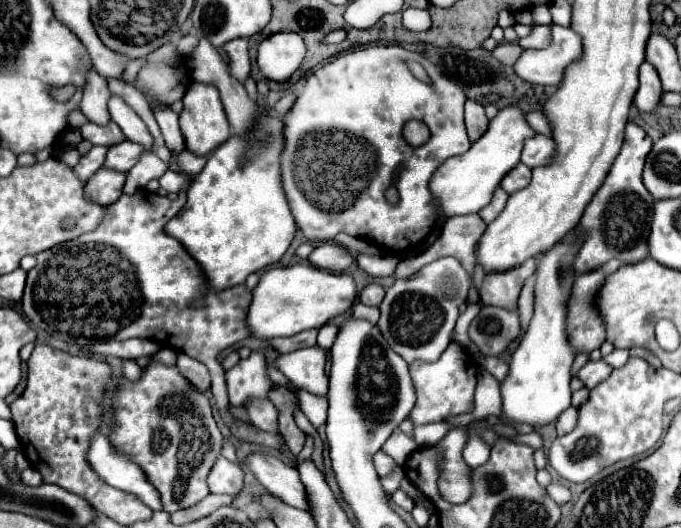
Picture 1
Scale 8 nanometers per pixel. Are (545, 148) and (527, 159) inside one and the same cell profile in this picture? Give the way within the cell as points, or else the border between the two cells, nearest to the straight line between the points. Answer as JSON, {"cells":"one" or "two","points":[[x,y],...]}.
{"cells":"one","points":[[538,159]]}

